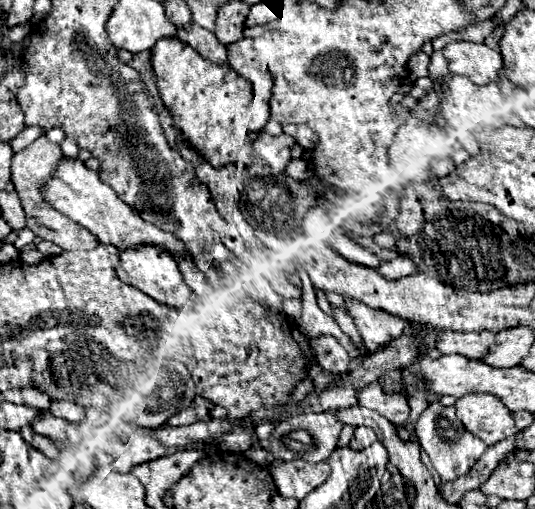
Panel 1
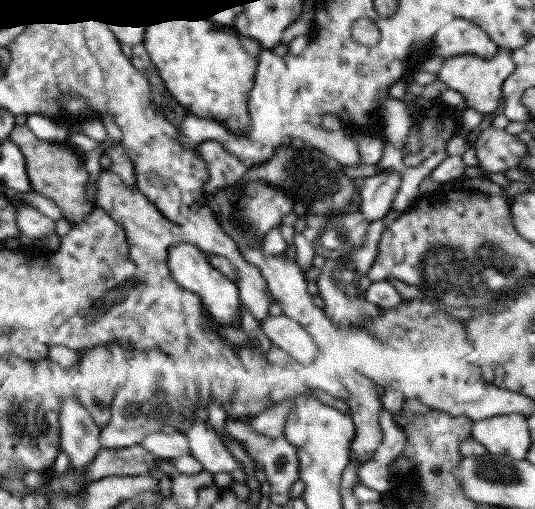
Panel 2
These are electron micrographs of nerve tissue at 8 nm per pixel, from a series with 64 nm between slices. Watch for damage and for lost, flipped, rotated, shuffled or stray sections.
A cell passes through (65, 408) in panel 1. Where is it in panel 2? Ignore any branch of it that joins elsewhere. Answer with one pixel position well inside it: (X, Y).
(64, 357)

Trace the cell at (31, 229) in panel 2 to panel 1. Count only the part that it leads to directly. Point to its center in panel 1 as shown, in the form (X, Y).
(13, 214)

